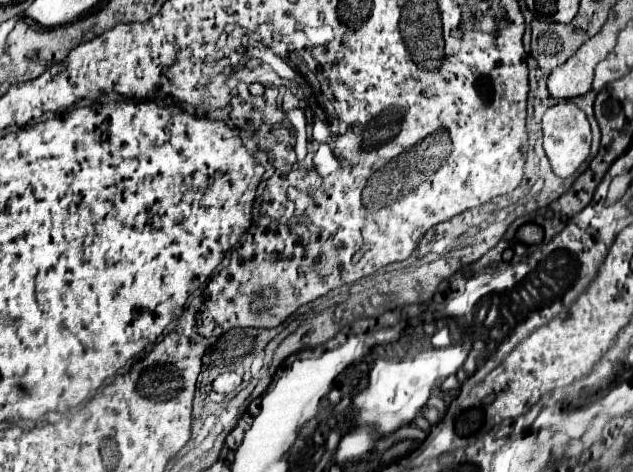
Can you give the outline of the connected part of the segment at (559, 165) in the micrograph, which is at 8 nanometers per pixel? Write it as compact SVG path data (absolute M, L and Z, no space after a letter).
M559 102L553 108L547 108L543 114L543 150L551 162L553 172L559 178L569 178L589 156L591 148L591 128L585 112L571 102Z

